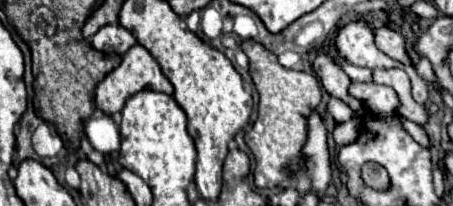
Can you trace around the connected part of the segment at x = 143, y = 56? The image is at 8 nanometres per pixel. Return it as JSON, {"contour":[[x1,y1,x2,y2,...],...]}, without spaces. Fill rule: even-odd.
{"contour":[[134,45,120,61,120,65,110,71,96,87,96,107,104,113,104,115,114,115,120,113,126,99,136,95,142,89,152,89,152,91,162,91,166,95,172,95,172,85,170,81,164,77,164,73,160,71,160,65,154,61,154,57,142,47,142,45]]}

